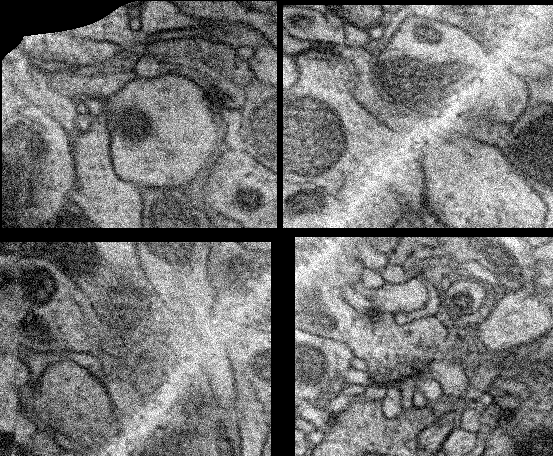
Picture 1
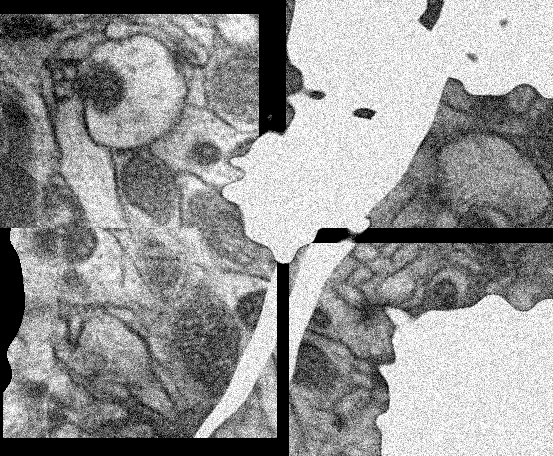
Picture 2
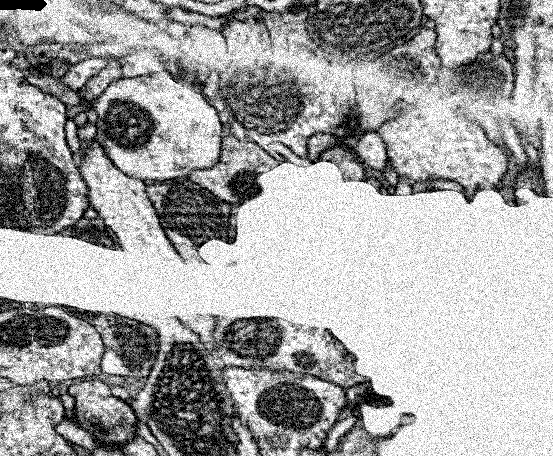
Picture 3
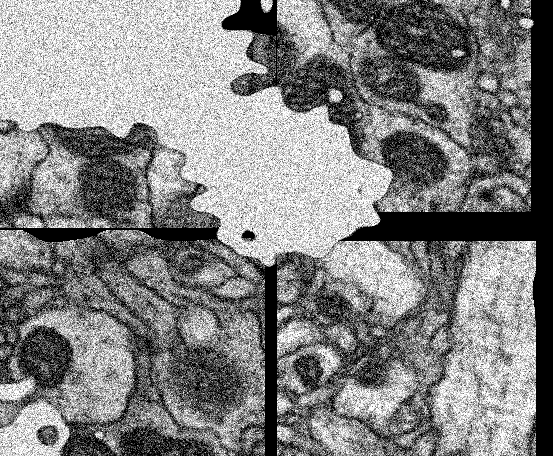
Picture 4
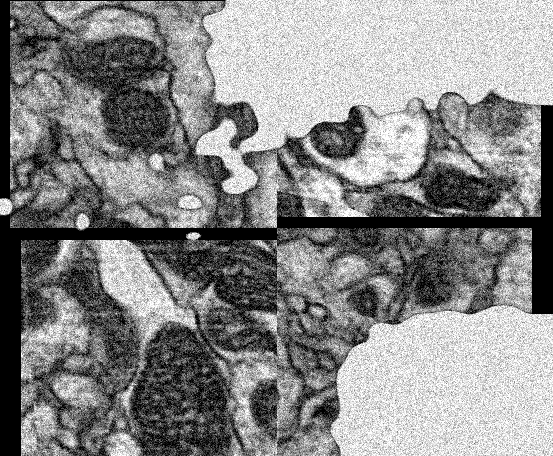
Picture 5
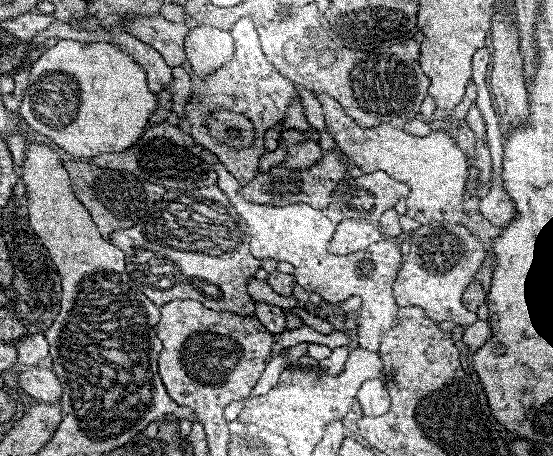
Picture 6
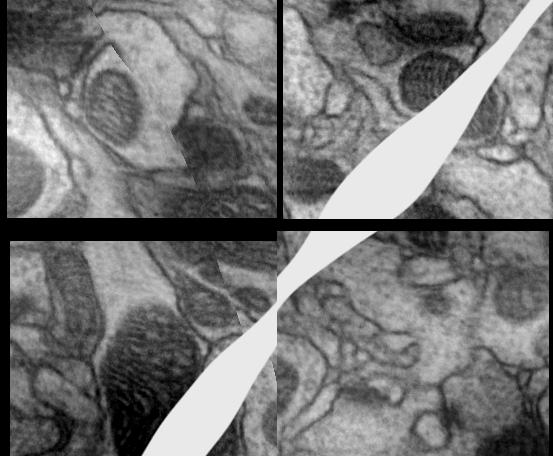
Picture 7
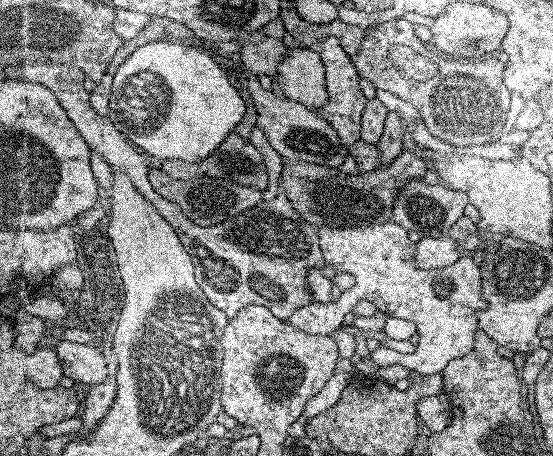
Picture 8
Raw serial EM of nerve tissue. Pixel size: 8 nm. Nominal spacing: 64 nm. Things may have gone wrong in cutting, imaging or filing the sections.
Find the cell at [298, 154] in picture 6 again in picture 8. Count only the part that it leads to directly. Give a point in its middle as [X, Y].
[390, 144]

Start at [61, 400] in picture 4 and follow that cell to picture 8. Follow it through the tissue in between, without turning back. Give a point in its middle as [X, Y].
[204, 110]

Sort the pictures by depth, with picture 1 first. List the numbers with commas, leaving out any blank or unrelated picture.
1, 2, 3, 4, 5, 6, 7, 8

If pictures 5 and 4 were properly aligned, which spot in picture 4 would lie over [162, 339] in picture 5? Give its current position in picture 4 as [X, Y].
[311, 69]

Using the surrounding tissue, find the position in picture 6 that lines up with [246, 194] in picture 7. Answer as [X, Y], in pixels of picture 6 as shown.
[198, 204]

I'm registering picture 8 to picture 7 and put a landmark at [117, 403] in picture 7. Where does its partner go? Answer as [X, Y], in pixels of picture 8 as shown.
[137, 376]

